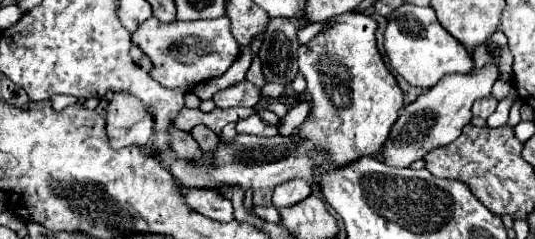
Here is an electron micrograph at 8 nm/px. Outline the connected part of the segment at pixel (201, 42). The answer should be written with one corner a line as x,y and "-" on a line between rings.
151,17
139,31
133,33
133,41
143,49
143,53
153,61
151,77
167,89
187,89
195,85
221,77
239,57
241,45
231,33
231,23
227,17
211,21
171,21
161,23

